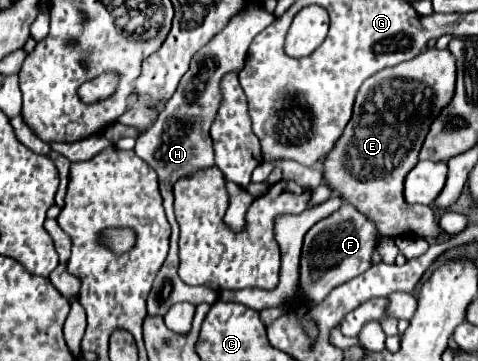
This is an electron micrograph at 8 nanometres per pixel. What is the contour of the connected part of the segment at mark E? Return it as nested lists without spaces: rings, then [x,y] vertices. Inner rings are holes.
[[[428,48],[412,60],[380,70],[360,86],[350,122],[346,124],[342,136],[336,140],[332,152],[324,156],[324,184],[330,186],[336,196],[340,196],[358,212],[362,212],[370,222],[374,222],[376,230],[383,236],[436,236],[440,232],[438,222],[434,224],[434,212],[430,206],[412,206],[404,200],[404,176],[418,162],[418,152],[424,142],[424,136],[428,134],[432,118],[444,108],[444,104],[448,104],[448,100],[452,100],[454,80],[456,64],[448,50],[438,48]]]

